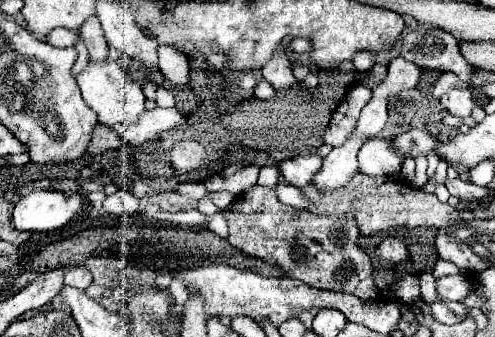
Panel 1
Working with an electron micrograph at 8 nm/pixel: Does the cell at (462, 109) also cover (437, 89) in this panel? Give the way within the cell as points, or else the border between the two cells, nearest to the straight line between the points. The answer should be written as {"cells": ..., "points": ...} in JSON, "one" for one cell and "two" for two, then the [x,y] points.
{"cells":"two","points":[[439,99],[444,94],[447,94],[449,91],[452,91],[453,89],[462,89],[469,87]]}

